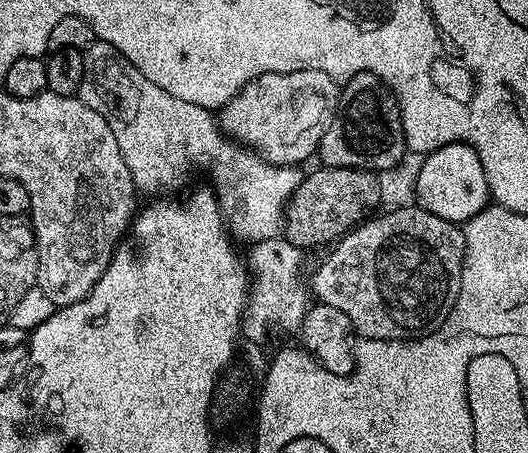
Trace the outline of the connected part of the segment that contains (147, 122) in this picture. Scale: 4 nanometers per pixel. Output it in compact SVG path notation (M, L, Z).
M93 41L84 51L84 71L78 97L94 108L94 112L101 114L106 124L110 124L110 132L114 132L114 140L118 140L118 149L122 151L122 160L126 160L126 168L130 168L130 176L141 195L156 196L161 192L175 191L172 189L191 170L201 170L212 181L211 189L220 203L221 215L233 239L268 242L283 235L284 210L302 177L297 167L275 166L256 151L232 141L220 129L213 111L189 104L187 100L178 100L178 96L170 96L170 92L162 92L158 84L146 80L146 76L142 76L142 72L138 72L138 68L134 68L134 64L130 64L130 60L121 56L109 42Z

